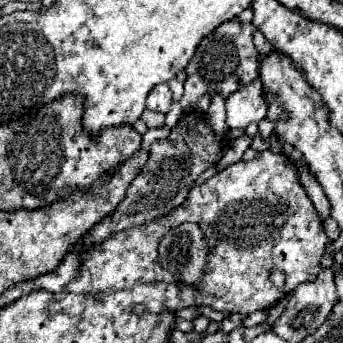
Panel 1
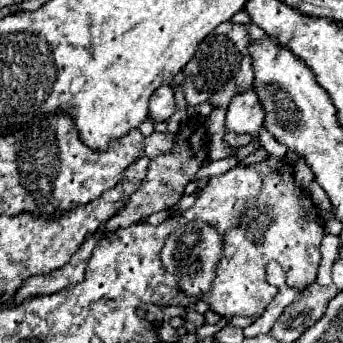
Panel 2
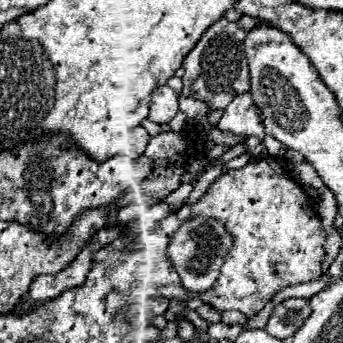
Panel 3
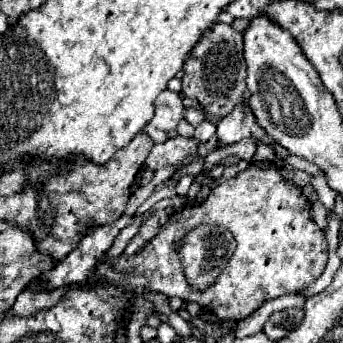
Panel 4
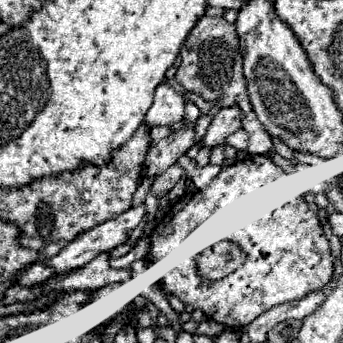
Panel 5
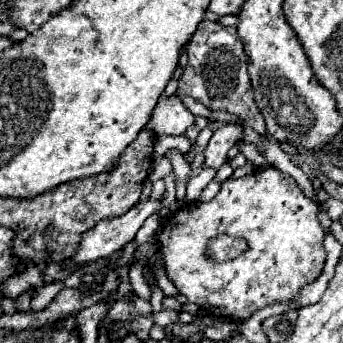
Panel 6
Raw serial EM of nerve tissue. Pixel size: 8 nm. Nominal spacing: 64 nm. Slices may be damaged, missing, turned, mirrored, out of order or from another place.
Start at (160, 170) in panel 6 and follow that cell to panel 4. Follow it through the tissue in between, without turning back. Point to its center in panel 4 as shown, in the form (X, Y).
(177, 151)

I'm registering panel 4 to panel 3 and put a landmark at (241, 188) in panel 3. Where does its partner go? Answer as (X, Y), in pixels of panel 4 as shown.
(241, 192)

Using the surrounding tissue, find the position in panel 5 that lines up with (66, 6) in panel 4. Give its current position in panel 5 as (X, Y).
(62, 0)

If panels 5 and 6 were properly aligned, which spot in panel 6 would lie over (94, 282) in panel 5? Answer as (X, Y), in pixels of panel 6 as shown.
(98, 289)

